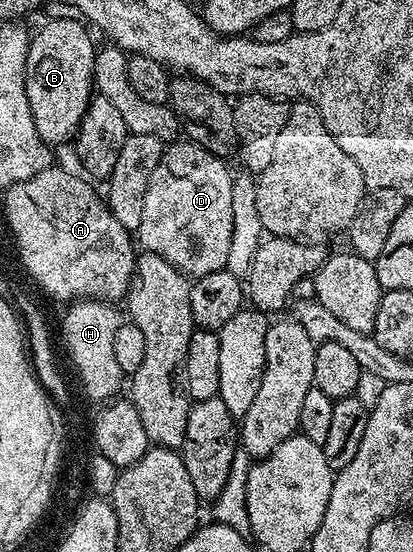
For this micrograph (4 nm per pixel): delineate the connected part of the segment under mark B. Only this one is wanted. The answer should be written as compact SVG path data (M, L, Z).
M80 18L49 19L38 29L29 41L29 52L25 62L25 92L27 105L31 105L31 117L42 143L65 143L76 136L83 113L90 99L95 94L93 86L93 70L97 51L93 47L93 39L89 36L90 28Z

